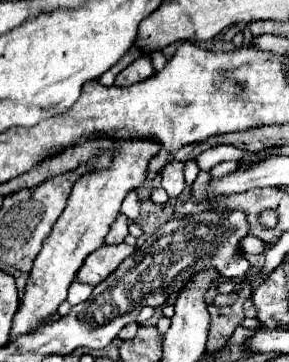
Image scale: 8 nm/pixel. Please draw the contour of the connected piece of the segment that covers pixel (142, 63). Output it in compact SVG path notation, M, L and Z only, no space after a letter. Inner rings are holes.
M143 55L143 57L139 57L137 61L133 61L127 69L123 69L117 75L115 85L131 85L131 83L137 83L137 81L143 81L143 79L151 77L153 73L155 73L155 69L153 69L151 57Z

